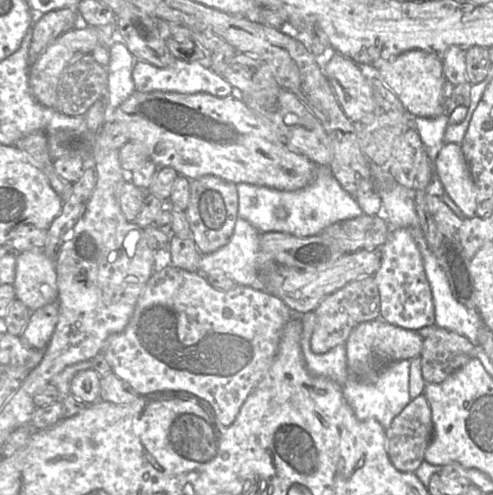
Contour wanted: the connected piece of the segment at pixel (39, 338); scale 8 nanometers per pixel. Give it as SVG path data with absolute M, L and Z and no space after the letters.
M53 302L31 312L21 334L25 344L31 348L44 350L58 321L59 305Z

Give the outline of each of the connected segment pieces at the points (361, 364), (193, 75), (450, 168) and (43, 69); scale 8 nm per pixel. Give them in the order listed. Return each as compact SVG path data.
M382 318L362 322L352 330L345 342L348 371L361 381L374 380L383 366L419 357L423 340L417 331L390 324Z
M176 59L166 68L156 67L146 61L137 61L134 64L132 78L136 91L144 93L153 91L183 94L203 92L215 97L227 97L234 92L232 85L225 78L212 71L206 61L185 62Z
M444 143L434 161L434 172L464 216L476 216L476 186L461 145Z
M92 26L73 28L51 42L29 68L29 86L35 99L48 108L57 109L58 84L62 73L77 58L91 54L97 45L99 45L97 29Z

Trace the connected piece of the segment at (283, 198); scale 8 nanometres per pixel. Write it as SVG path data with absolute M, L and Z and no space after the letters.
M317 165L312 182L295 191L280 191L247 183L236 185L239 217L260 232L285 232L307 237L320 234L338 221L364 214L356 199L340 185L329 166Z

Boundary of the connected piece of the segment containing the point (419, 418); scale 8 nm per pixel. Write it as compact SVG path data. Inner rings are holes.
M424 394L412 399L385 431L386 452L392 465L401 472L415 472L422 464L433 438L431 408Z

